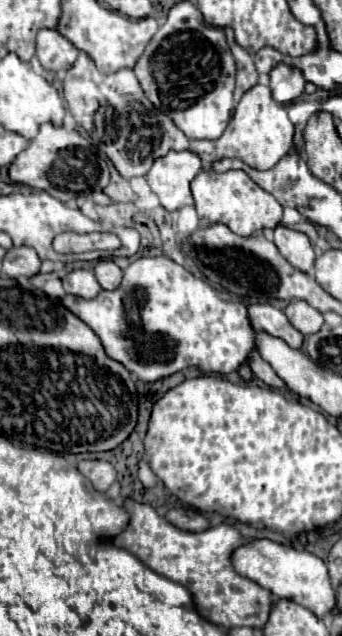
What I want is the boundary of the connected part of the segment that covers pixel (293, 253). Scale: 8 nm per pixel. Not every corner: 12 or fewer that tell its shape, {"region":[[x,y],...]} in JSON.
{"region":[[274,228],[274,244],[298,270],[310,274],[314,248],[306,234]]}

